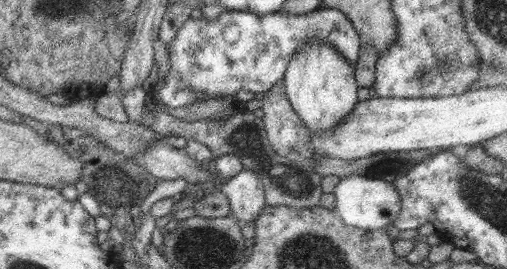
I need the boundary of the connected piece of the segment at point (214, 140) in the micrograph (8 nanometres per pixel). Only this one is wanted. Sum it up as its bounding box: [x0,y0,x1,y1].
[151,109,322,209]

